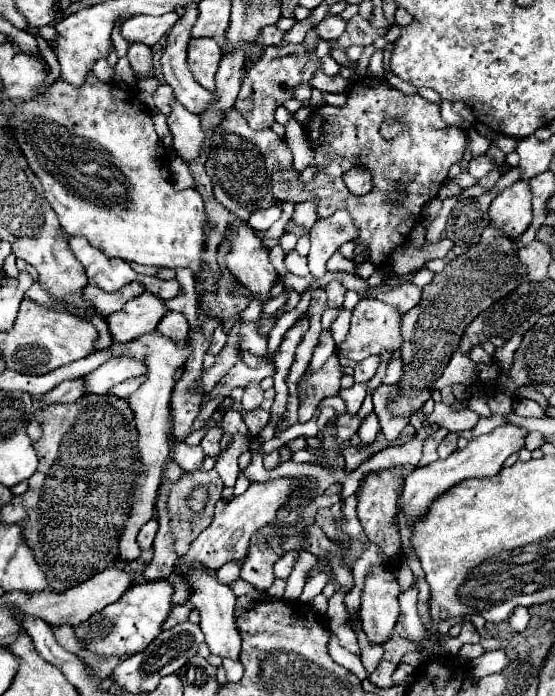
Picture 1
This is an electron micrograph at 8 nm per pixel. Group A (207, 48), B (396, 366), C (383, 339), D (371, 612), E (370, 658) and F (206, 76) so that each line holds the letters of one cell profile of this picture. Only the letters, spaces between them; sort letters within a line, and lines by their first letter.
A F
B
C
D
E

